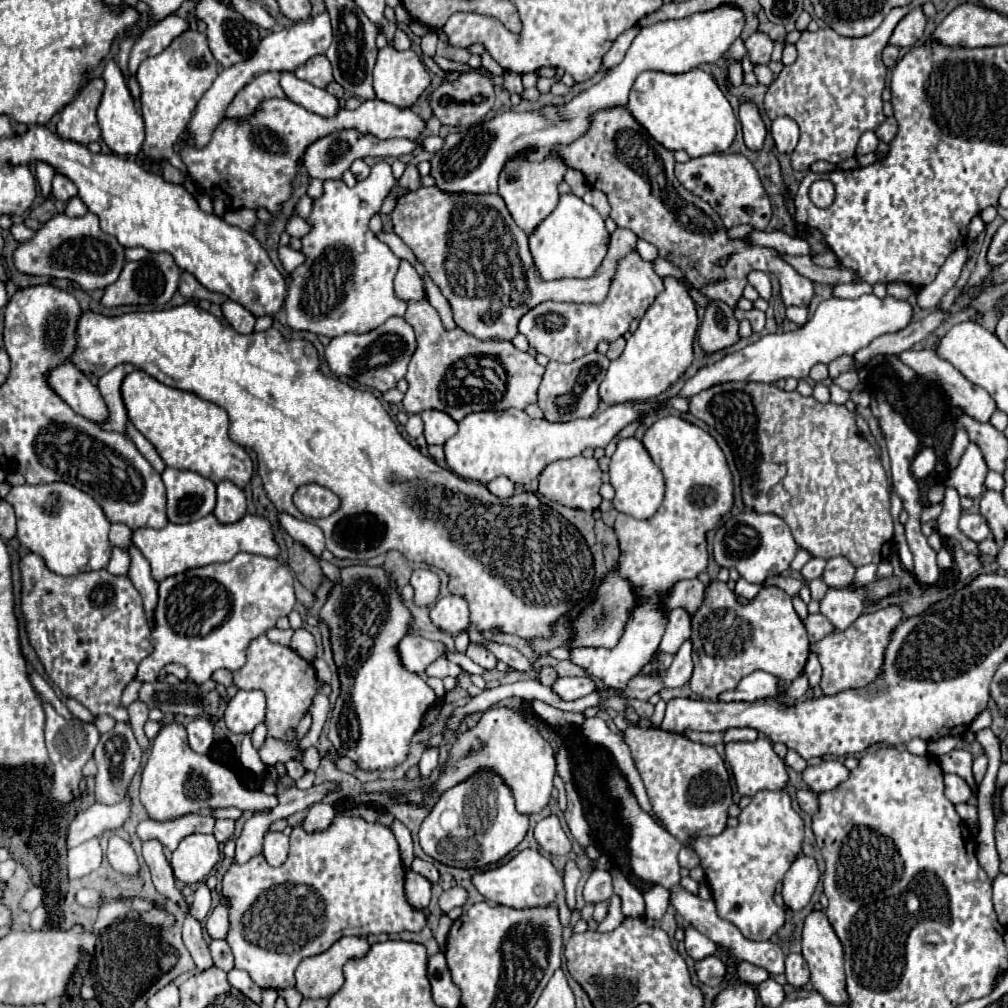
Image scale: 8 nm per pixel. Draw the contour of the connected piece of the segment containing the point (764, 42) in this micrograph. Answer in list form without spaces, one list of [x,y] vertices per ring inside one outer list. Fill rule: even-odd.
[[[756,31],[744,43],[746,43],[746,53],[748,53],[748,57],[750,57],[752,63],[764,63],[764,65],[768,65],[774,41],[766,33]]]

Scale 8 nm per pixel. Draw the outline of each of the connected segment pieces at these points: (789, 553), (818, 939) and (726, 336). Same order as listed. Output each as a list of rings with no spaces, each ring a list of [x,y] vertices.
[[[744,511],[730,517],[718,531],[714,539],[714,559],[722,567],[736,567],[740,577],[748,583],[762,583],[768,575],[784,573],[794,555],[798,543],[790,527],[778,515],[762,515],[756,511]]]
[[[812,911],[806,921],[804,921],[804,929],[802,929],[802,955],[810,967],[810,981],[814,985],[816,991],[820,991],[824,995],[824,999],[832,1005],[840,1005],[848,1001],[846,995],[846,983],[844,983],[844,949],[840,939],[836,937],[826,911]]]
[[[712,301],[706,307],[704,319],[698,331],[700,349],[706,355],[710,355],[734,345],[740,339],[738,327],[740,327],[740,321],[734,317],[734,309],[722,301]]]

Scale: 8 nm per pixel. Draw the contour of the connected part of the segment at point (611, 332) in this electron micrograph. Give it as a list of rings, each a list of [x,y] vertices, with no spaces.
[[[634,251],[626,255],[618,263],[616,277],[610,285],[610,293],[602,305],[578,305],[578,303],[558,303],[546,301],[530,309],[518,323],[518,331],[526,335],[528,343],[542,355],[552,361],[570,363],[580,359],[582,355],[596,349],[596,345],[606,339],[612,343],[614,339],[622,337],[632,319],[642,319],[646,309],[652,305],[654,297],[664,289],[660,277],[652,269],[652,263],[642,261],[640,255]]]

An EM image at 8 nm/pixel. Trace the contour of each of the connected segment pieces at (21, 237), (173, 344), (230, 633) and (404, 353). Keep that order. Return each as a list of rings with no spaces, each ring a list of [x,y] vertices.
[[[16,223],[16,225],[12,225],[12,235],[14,235],[14,239],[18,241],[18,243],[26,243],[26,239],[32,239],[34,237],[34,229],[30,229],[30,227],[26,227],[24,223]]]
[[[184,303],[180,307],[172,307],[172,309],[164,309],[164,311],[150,311],[150,313],[126,313],[120,317],[104,317],[104,315],[96,315],[90,311],[84,311],[80,321],[78,321],[78,349],[72,355],[72,363],[82,369],[84,373],[94,373],[94,375],[104,375],[106,371],[114,369],[120,363],[134,363],[138,369],[146,371],[148,375],[152,375],[154,379],[158,379],[160,383],[168,385],[168,387],[176,387],[182,391],[190,391],[194,395],[198,395],[200,399],[212,401],[216,405],[220,405],[222,409],[228,411],[230,415],[230,439],[236,441],[242,447],[252,447],[256,451],[256,459],[258,459],[258,475],[262,479],[264,491],[268,495],[268,499],[276,505],[278,511],[286,511],[290,515],[294,515],[296,519],[304,519],[304,515],[294,507],[292,503],[292,495],[294,491],[304,485],[304,483],[320,483],[328,489],[332,489],[342,505],[338,509],[338,513],[332,513],[330,519],[318,519],[318,527],[324,531],[326,535],[326,549],[338,557],[338,559],[354,559],[354,561],[362,561],[362,559],[370,559],[376,555],[382,555],[390,549],[400,551],[404,557],[408,557],[410,561],[422,561],[428,563],[432,567],[438,567],[442,571],[448,573],[450,583],[448,589],[454,595],[460,595],[468,601],[470,610],[470,621],[480,629],[480,631],[490,631],[492,627],[498,627],[502,631],[510,629],[510,633],[520,635],[522,639],[530,639],[530,637],[548,637],[550,635],[550,625],[564,615],[566,611],[572,609],[572,605],[576,605],[590,589],[592,585],[592,577],[594,577],[594,567],[592,567],[592,555],[590,549],[584,543],[584,537],[578,533],[578,529],[568,523],[558,511],[554,511],[552,507],[548,507],[546,503],[538,501],[538,497],[534,493],[522,491],[516,493],[508,499],[496,497],[492,495],[486,485],[476,483],[476,481],[468,481],[468,479],[460,479],[458,475],[454,475],[450,469],[440,467],[432,457],[424,457],[418,449],[414,449],[396,429],[396,423],[390,419],[390,415],[386,413],[386,409],[382,407],[382,403],[370,393],[370,391],[358,391],[352,389],[348,383],[336,379],[336,377],[326,377],[320,371],[320,355],[316,351],[316,347],[306,341],[306,339],[284,339],[282,333],[274,327],[260,331],[260,333],[248,333],[242,335],[238,331],[234,331],[234,327],[230,325],[222,325],[214,315],[202,311],[198,305],[194,303]]]
[[[238,553],[228,563],[214,563],[198,569],[188,569],[180,575],[172,575],[160,581],[158,587],[158,605],[154,609],[154,629],[152,629],[152,645],[154,653],[148,655],[138,667],[140,681],[154,681],[162,665],[180,663],[188,669],[190,679],[198,685],[208,681],[212,673],[220,667],[230,671],[240,671],[246,663],[246,647],[258,635],[264,635],[268,627],[276,625],[276,619],[288,615],[296,603],[292,573],[276,559]]]
[[[390,317],[386,323],[382,323],[382,327],[368,331],[366,335],[346,333],[334,337],[326,347],[324,359],[336,375],[348,375],[360,385],[374,387],[384,393],[388,389],[394,389],[398,381],[406,375],[406,367],[416,351],[416,345],[416,335],[410,323],[406,323],[404,317]]]

